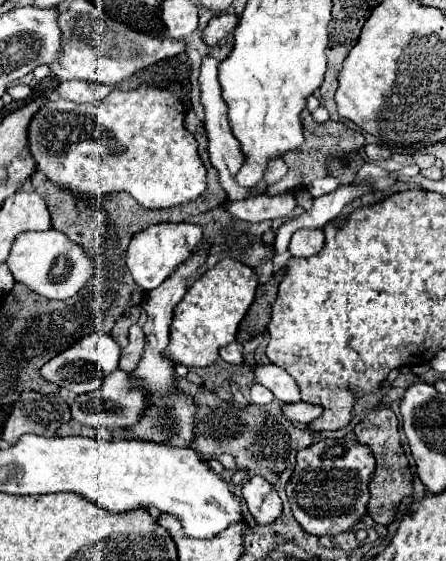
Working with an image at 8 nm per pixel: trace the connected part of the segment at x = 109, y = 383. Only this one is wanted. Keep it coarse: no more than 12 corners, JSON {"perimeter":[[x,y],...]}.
{"perimeter":[[121,369],[71,405],[81,425],[137,423],[145,397]]}

